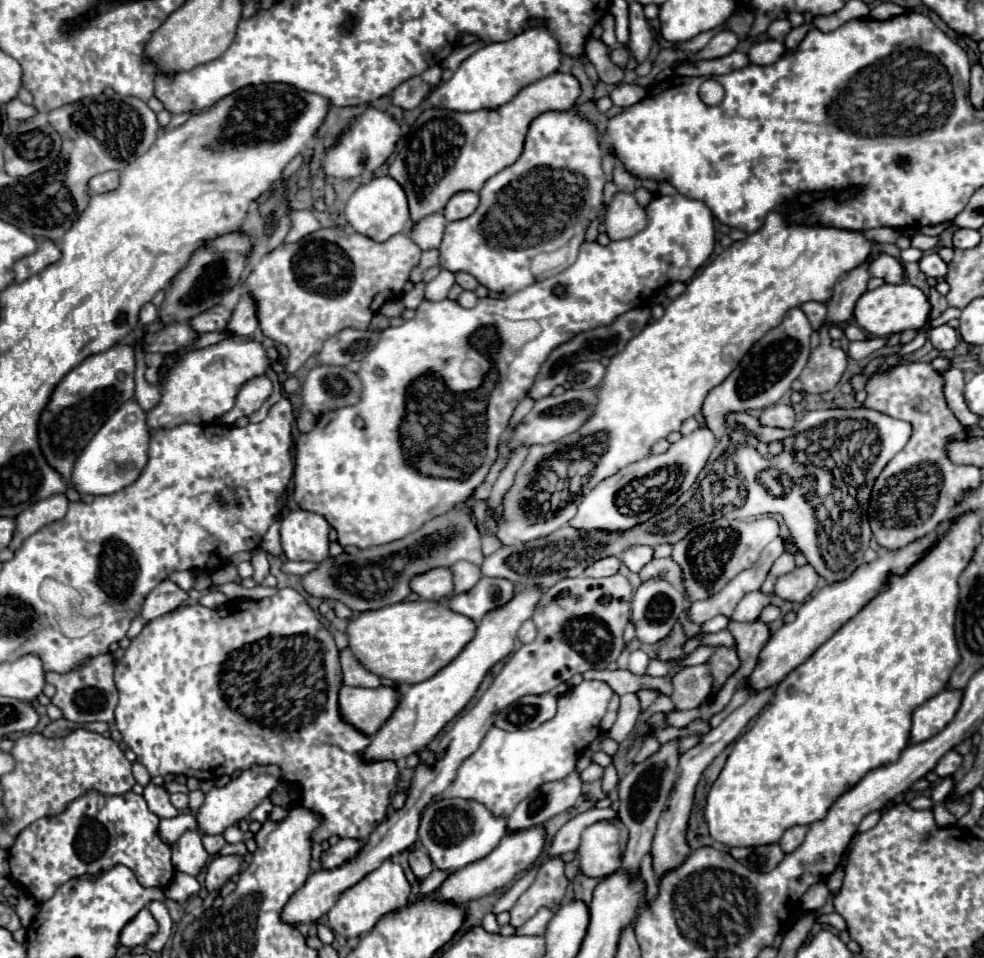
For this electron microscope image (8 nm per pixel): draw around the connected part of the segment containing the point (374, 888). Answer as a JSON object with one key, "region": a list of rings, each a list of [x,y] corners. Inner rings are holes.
{"region":[[[386,859],[376,871],[368,873],[360,883],[356,883],[354,887],[350,887],[348,891],[344,891],[340,895],[336,905],[328,911],[328,925],[334,933],[338,933],[346,939],[362,937],[376,925],[376,921],[382,915],[402,907],[408,901],[408,897],[410,897],[410,883],[406,881],[402,867],[398,863],[392,863],[390,859]]]}

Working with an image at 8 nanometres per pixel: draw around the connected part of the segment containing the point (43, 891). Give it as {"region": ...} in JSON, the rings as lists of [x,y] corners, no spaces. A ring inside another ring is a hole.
{"region":[[[88,791],[86,795],[74,799],[60,815],[42,817],[18,835],[16,843],[8,851],[12,879],[22,885],[22,889],[38,903],[48,901],[54,891],[68,879],[80,875],[96,875],[118,863],[128,865],[144,887],[166,887],[174,877],[174,865],[170,861],[170,845],[166,845],[158,837],[158,823],[160,819],[148,809],[142,795],[136,795],[132,791],[124,795],[102,795],[98,791]]]}

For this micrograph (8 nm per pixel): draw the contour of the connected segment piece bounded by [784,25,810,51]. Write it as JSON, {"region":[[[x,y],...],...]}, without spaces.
{"region":[[[800,25],[800,27],[794,27],[788,35],[786,35],[786,39],[784,39],[784,45],[786,45],[786,49],[788,51],[792,51],[792,49],[796,49],[798,47],[798,43],[804,39],[804,35],[808,33],[808,25]]]}

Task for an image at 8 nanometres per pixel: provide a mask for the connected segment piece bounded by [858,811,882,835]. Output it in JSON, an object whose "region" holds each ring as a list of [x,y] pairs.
{"region":[[[872,811],[872,813],[868,813],[868,815],[862,819],[862,823],[858,825],[858,835],[864,833],[864,831],[868,831],[868,829],[872,829],[872,827],[880,821],[880,815],[882,815],[882,811]]]}

